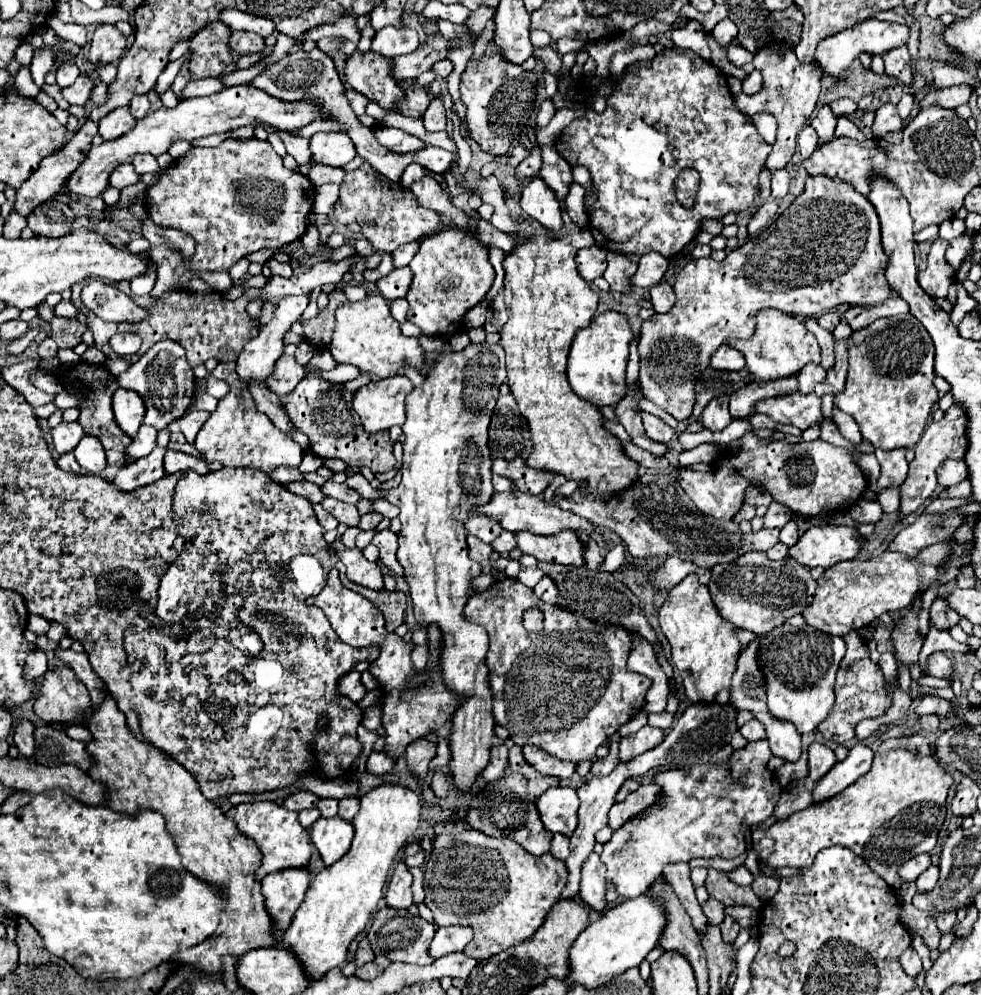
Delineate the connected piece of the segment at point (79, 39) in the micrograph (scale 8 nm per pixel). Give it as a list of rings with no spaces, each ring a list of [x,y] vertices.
[[[56,15],[51,16],[49,22],[51,29],[58,35],[63,36],[66,41],[76,43],[78,46],[83,47],[87,41],[87,30],[85,26],[78,24],[63,24]]]

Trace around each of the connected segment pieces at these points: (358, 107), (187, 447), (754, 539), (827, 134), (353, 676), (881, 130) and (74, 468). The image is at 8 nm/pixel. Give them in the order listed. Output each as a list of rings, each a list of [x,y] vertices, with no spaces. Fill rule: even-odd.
[[[347,92],[347,98],[349,98],[349,102],[351,102],[351,108],[355,110],[356,115],[361,115],[365,112],[365,108],[369,103],[369,100],[363,94],[359,94],[359,92]]]
[[[171,434],[171,440],[169,440],[169,444],[167,444],[167,448],[169,450],[177,450],[177,452],[185,452],[185,454],[193,454],[193,456],[199,456],[199,450],[193,446],[193,444],[189,444],[185,438],[183,438],[183,434]]]
[[[759,530],[759,532],[751,532],[747,536],[747,542],[753,550],[761,550],[761,552],[767,552],[773,544],[779,542],[779,530]]]
[[[825,104],[825,106],[817,112],[817,116],[811,120],[811,126],[817,130],[819,138],[825,140],[825,142],[833,138],[835,124],[837,124],[837,118],[835,118],[835,114],[831,112],[831,106],[829,106],[829,104]]]
[[[351,670],[351,672],[347,672],[341,680],[339,680],[339,694],[343,694],[343,696],[347,696],[350,700],[354,702],[355,698],[361,700],[363,696],[365,696],[365,692],[367,692],[367,688],[363,686],[363,682],[361,682],[361,674],[357,672],[357,670]]]
[[[883,104],[875,112],[875,122],[873,122],[871,130],[877,138],[883,138],[889,132],[899,132],[901,128],[903,128],[903,120],[901,120],[895,104]]]
[[[71,452],[63,454],[63,456],[57,460],[57,464],[61,464],[61,468],[63,468],[63,470],[69,470],[69,472],[81,472],[81,466],[77,464],[77,460],[75,460],[75,456],[73,456]]]

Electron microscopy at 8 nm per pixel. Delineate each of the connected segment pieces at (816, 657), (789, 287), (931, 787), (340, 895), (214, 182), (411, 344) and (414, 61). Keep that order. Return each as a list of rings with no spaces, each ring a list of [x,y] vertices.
[[[779,626],[763,636],[763,646],[759,648],[763,672],[767,674],[767,706],[771,714],[779,720],[793,722],[795,728],[805,734],[813,732],[833,708],[833,684],[839,664],[845,656],[845,640],[839,636],[817,632],[811,626]]]
[[[807,178],[807,184],[805,184],[805,192],[785,210],[777,216],[777,220],[765,230],[761,232],[759,236],[751,238],[747,244],[731,250],[727,254],[725,260],[721,260],[721,264],[713,258],[697,258],[697,260],[689,260],[675,276],[675,284],[673,284],[673,290],[675,290],[675,306],[667,312],[667,314],[653,314],[649,320],[643,322],[641,326],[641,338],[639,338],[639,354],[641,354],[641,370],[639,370],[639,382],[641,382],[641,390],[645,394],[647,400],[651,400],[653,404],[657,404],[659,408],[667,410],[675,420],[687,420],[691,416],[691,408],[695,404],[695,392],[693,392],[693,380],[695,376],[705,370],[709,366],[709,358],[711,354],[727,340],[727,338],[749,338],[755,330],[755,312],[757,310],[763,310],[763,308],[777,308],[781,312],[787,312],[787,314],[793,314],[793,316],[821,316],[825,312],[830,311],[831,308],[841,305],[848,306],[848,308],[854,306],[872,307],[875,304],[881,304],[889,298],[891,294],[891,286],[885,278],[885,268],[887,268],[887,256],[883,254],[883,246],[881,246],[881,228],[879,228],[879,218],[877,218],[877,212],[873,208],[873,204],[863,198],[863,194],[859,194],[857,190],[851,190],[851,186],[843,186],[843,182],[831,182],[829,178]]]
[[[917,734],[911,738],[891,738],[879,746],[871,770],[855,784],[831,800],[809,804],[805,810],[775,822],[769,830],[751,832],[751,846],[763,866],[777,870],[785,866],[809,868],[819,850],[843,844],[867,860],[891,888],[899,890],[903,884],[899,868],[907,858],[935,848],[951,784],[953,778],[939,766],[927,738]]]
[[[401,784],[377,786],[361,798],[361,810],[353,818],[355,838],[353,838],[349,852],[341,860],[337,860],[335,864],[323,868],[313,878],[303,904],[295,912],[293,922],[289,924],[289,928],[283,936],[283,948],[295,950],[295,954],[299,954],[299,960],[305,964],[305,970],[309,970],[309,976],[321,978],[321,976],[325,976],[325,972],[329,972],[331,968],[337,968],[345,962],[349,944],[355,940],[355,936],[359,932],[365,930],[371,912],[377,908],[377,904],[383,896],[381,890],[387,882],[387,874],[389,874],[387,870],[391,868],[399,850],[413,840],[415,830],[421,824],[421,814],[423,814],[423,804],[419,800],[419,794],[407,786],[401,786]]]
[[[227,138],[215,148],[193,148],[179,160],[175,160],[161,176],[161,180],[147,190],[145,210],[149,218],[167,228],[177,228],[195,240],[195,254],[183,260],[183,254],[169,246],[151,246],[149,258],[157,264],[157,282],[151,296],[159,300],[167,292],[189,288],[189,280],[201,272],[221,272],[229,270],[241,258],[261,250],[261,248],[283,248],[295,240],[301,240],[307,232],[307,216],[313,212],[313,182],[297,170],[287,170],[281,156],[273,150],[269,142],[257,138],[237,140]]]
[[[369,294],[363,302],[345,302],[337,308],[335,318],[337,324],[329,352],[337,362],[353,364],[375,380],[397,376],[403,368],[421,370],[427,366],[419,340],[403,336],[399,322],[389,316],[389,304],[381,294]]]
[[[429,36],[425,44],[421,44],[415,52],[405,54],[405,56],[395,56],[393,58],[393,78],[397,82],[403,80],[411,80],[415,76],[419,76],[421,72],[429,70],[435,62],[447,58],[447,50],[449,50],[449,42],[443,36]]]

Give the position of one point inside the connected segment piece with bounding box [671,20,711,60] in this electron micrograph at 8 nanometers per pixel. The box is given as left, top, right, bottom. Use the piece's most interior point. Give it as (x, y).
(691, 36)

